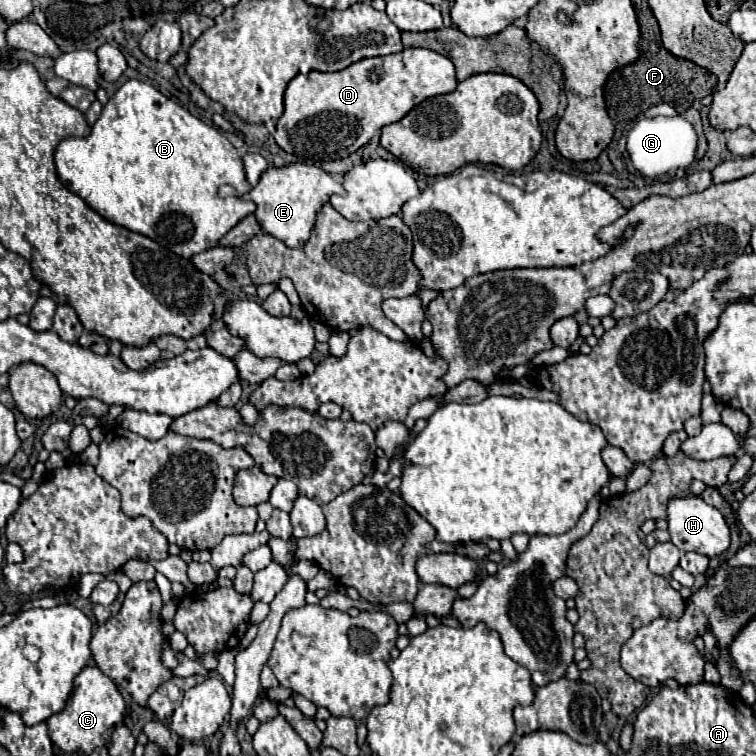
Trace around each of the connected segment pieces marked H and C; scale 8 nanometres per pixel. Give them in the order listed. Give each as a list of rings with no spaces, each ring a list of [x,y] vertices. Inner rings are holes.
[[[690,495],[690,497],[672,497],[668,501],[668,509],[666,509],[668,517],[668,533],[670,533],[670,541],[682,551],[696,551],[702,553],[706,557],[720,557],[728,545],[730,545],[730,529],[728,523],[724,519],[724,515],[714,507],[708,505],[702,497],[698,495]]]
[[[84,667],[80,675],[74,679],[74,691],[66,703],[66,707],[48,717],[46,725],[50,731],[50,739],[54,745],[58,745],[64,753],[84,753],[90,755],[96,747],[108,745],[108,739],[112,735],[112,727],[122,723],[126,703],[114,685],[114,681],[104,675],[98,667]]]

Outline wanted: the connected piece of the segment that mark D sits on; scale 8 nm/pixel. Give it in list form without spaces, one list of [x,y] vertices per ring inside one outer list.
[[[404,49],[386,57],[370,57],[336,73],[310,71],[308,75],[296,75],[284,93],[284,115],[276,123],[274,139],[286,151],[310,163],[322,163],[342,159],[364,147],[376,131],[400,121],[410,109],[428,97],[452,93],[456,89],[454,63],[432,49]]]

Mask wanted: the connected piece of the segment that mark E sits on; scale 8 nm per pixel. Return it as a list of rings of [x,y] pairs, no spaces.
[[[290,163],[284,167],[268,167],[258,185],[240,197],[256,203],[254,215],[268,235],[280,239],[288,247],[302,247],[310,237],[318,209],[334,193],[344,193],[344,189],[326,171],[306,163]]]

